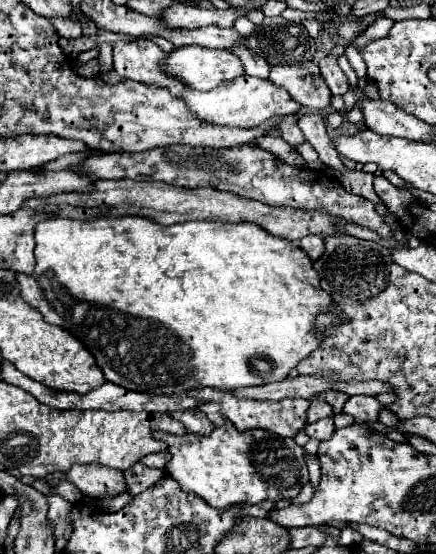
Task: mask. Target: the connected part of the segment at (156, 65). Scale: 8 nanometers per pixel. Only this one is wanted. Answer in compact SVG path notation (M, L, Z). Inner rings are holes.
M148 39L114 45L114 71L126 79L134 79L146 85L164 87L174 97L182 97L190 87L180 79L174 79L162 69L164 51Z

